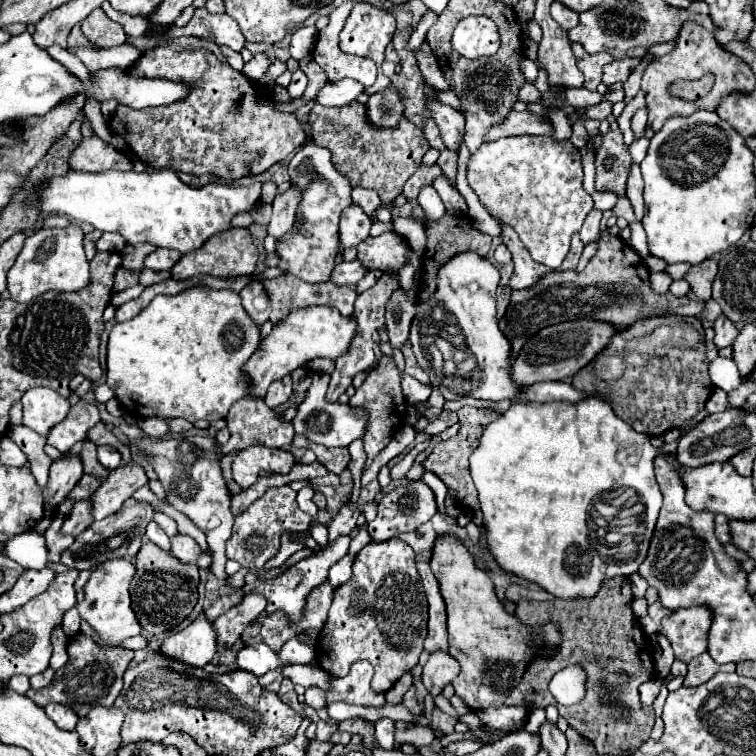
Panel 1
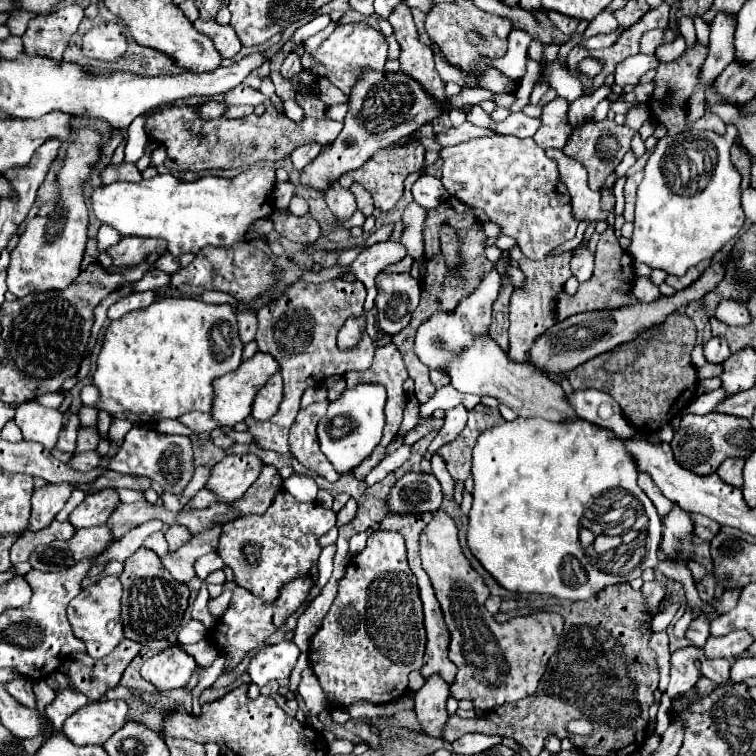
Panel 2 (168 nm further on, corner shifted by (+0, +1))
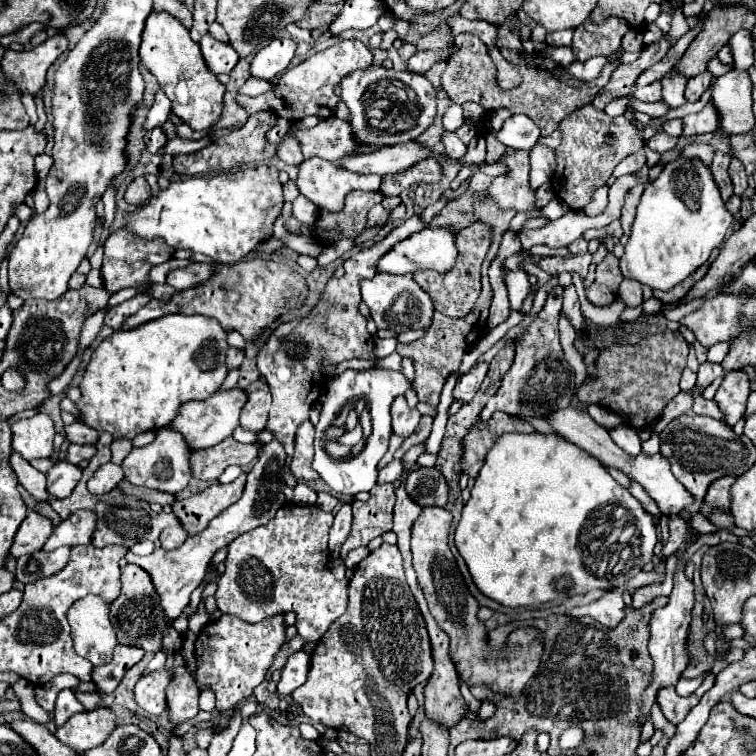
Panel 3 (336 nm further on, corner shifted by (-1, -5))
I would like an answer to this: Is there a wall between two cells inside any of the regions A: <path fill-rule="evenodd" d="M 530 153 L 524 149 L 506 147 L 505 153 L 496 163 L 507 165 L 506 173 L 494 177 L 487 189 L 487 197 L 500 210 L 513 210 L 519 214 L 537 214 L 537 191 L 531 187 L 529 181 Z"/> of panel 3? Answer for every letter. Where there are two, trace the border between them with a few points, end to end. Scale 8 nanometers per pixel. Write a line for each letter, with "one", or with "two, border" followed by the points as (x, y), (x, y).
A: one

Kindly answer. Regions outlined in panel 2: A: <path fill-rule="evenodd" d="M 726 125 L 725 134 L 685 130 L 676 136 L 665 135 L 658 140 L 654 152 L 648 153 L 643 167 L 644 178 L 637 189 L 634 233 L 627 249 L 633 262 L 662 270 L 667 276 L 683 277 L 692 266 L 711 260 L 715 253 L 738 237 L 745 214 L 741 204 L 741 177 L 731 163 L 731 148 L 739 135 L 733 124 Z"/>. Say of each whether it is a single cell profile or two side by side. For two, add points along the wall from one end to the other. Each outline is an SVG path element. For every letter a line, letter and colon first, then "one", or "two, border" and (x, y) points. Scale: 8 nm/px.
A: one

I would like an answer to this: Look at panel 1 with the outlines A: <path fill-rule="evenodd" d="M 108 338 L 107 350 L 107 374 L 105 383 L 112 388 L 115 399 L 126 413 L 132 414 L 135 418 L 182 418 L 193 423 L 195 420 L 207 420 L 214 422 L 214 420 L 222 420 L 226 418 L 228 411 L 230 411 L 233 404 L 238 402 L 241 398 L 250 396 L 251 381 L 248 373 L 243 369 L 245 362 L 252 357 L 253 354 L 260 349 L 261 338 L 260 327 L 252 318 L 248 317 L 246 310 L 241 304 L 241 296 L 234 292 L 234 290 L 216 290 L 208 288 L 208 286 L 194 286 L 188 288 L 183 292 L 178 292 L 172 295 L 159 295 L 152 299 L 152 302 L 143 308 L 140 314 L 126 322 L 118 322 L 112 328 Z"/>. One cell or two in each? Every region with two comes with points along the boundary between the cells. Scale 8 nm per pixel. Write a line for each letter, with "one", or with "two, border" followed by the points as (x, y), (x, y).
A: one

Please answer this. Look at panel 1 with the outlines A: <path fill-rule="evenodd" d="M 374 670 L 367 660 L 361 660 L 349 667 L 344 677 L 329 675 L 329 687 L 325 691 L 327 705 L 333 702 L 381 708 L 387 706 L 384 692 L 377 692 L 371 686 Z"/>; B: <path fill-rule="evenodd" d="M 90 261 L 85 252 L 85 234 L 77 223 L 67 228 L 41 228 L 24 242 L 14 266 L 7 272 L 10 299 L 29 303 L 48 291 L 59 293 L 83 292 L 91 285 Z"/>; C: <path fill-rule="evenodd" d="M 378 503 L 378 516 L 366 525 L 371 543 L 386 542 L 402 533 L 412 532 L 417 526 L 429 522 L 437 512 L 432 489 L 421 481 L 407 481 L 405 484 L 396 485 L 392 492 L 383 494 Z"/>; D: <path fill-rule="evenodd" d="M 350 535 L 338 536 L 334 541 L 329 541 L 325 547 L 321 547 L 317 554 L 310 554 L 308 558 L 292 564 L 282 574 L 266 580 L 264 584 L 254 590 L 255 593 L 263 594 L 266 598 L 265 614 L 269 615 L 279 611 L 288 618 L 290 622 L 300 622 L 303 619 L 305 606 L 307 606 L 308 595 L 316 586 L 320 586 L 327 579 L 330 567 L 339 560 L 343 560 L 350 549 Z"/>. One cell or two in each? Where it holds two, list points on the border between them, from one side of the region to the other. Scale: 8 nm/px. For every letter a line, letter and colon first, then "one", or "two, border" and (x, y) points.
A: one
B: one
C: one
D: one

